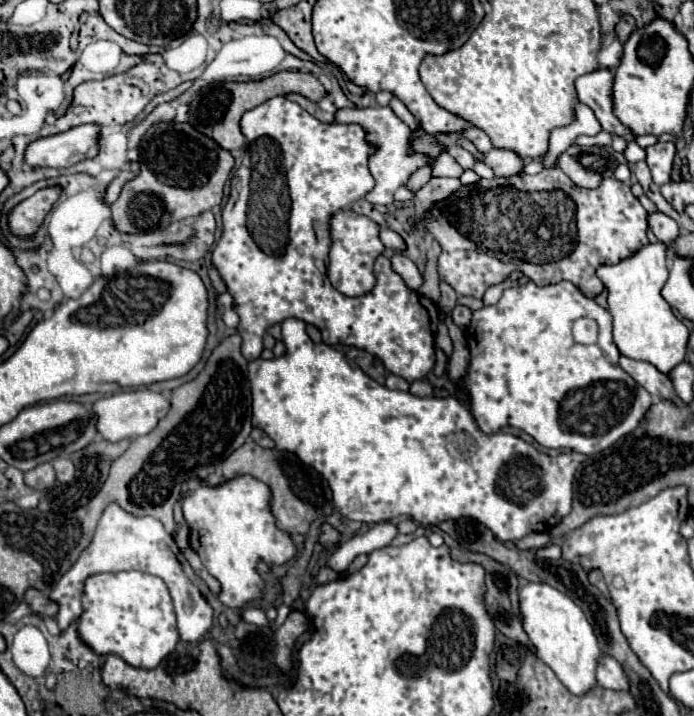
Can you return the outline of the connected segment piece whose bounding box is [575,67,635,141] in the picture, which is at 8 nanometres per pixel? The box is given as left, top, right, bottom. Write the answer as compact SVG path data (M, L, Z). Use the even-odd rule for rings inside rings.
M597 69L593 73L587 73L575 81L579 101L593 109L595 117L599 119L601 127L611 133L619 135L625 141L635 141L633 131L629 131L615 115L613 115L613 97L609 91L613 91L613 73L609 69Z

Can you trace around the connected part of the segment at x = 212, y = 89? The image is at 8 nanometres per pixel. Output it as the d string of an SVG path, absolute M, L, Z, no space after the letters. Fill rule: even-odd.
M281 71L281 73L275 73L261 81L247 81L247 83L211 83L211 85L205 85L197 93L195 101L191 103L191 125L199 133L211 137L221 149L237 151L245 145L245 137L239 129L241 115L245 111L265 103L271 97L287 95L287 93L299 93L315 103L319 103L325 97L323 85L311 73L301 73L301 71Z

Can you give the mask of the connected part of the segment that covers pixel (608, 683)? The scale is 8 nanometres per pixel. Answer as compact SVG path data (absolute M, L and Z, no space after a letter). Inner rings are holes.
M607 655L599 663L597 681L601 687L613 689L613 691L629 691L629 679L623 667L613 657L607 657Z

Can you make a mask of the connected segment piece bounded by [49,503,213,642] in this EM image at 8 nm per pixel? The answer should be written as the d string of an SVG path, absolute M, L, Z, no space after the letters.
M111 503L105 509L105 513L97 525L91 545L81 553L77 563L59 579L57 587L49 595L49 599L59 605L59 615L57 615L59 631L65 631L73 621L79 621L81 593L83 593L85 579L89 575L117 573L117 571L143 571L143 573L155 575L165 581L165 585L171 593L171 599L173 599L180 640L196 642L197 639L203 639L205 633L211 629L213 609L201 597L201 593L197 589L197 577L195 577L193 569L189 567L189 563L185 561L183 553L179 551L173 535L169 535L157 519L133 517L133 515L125 513L117 503Z

